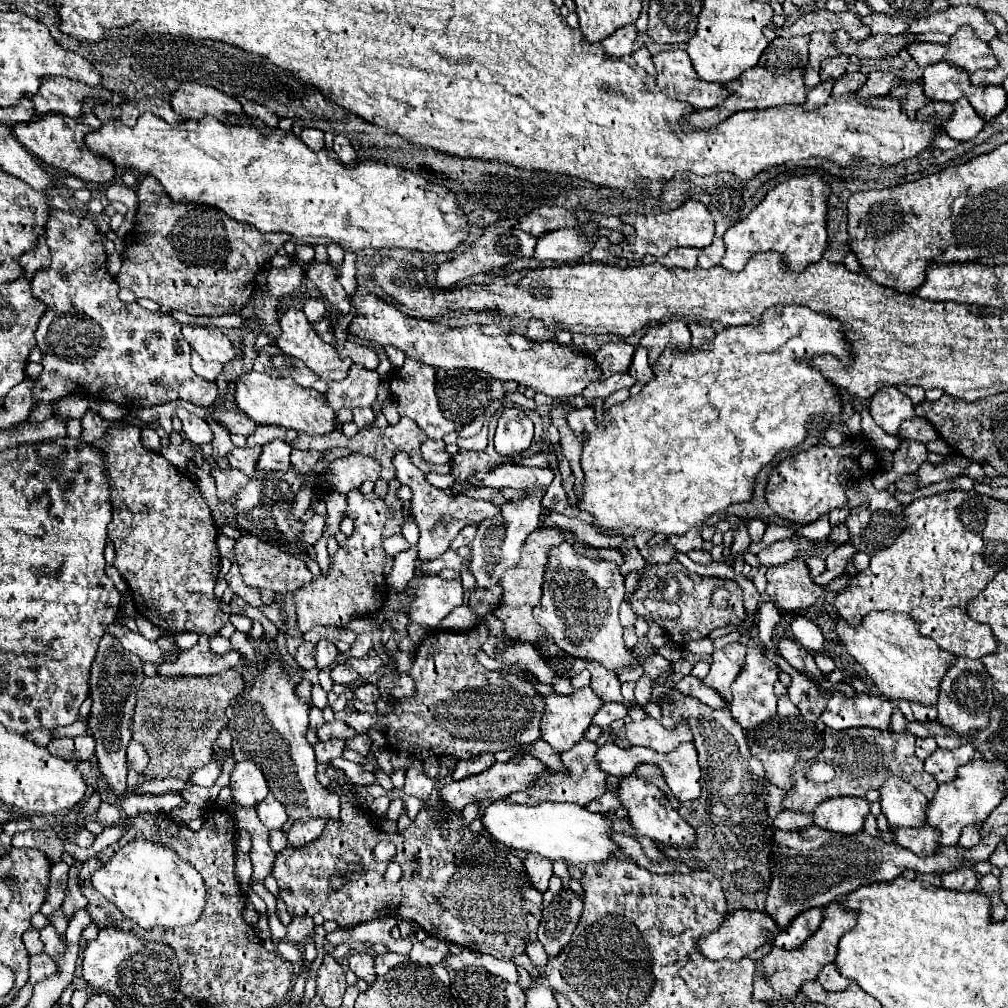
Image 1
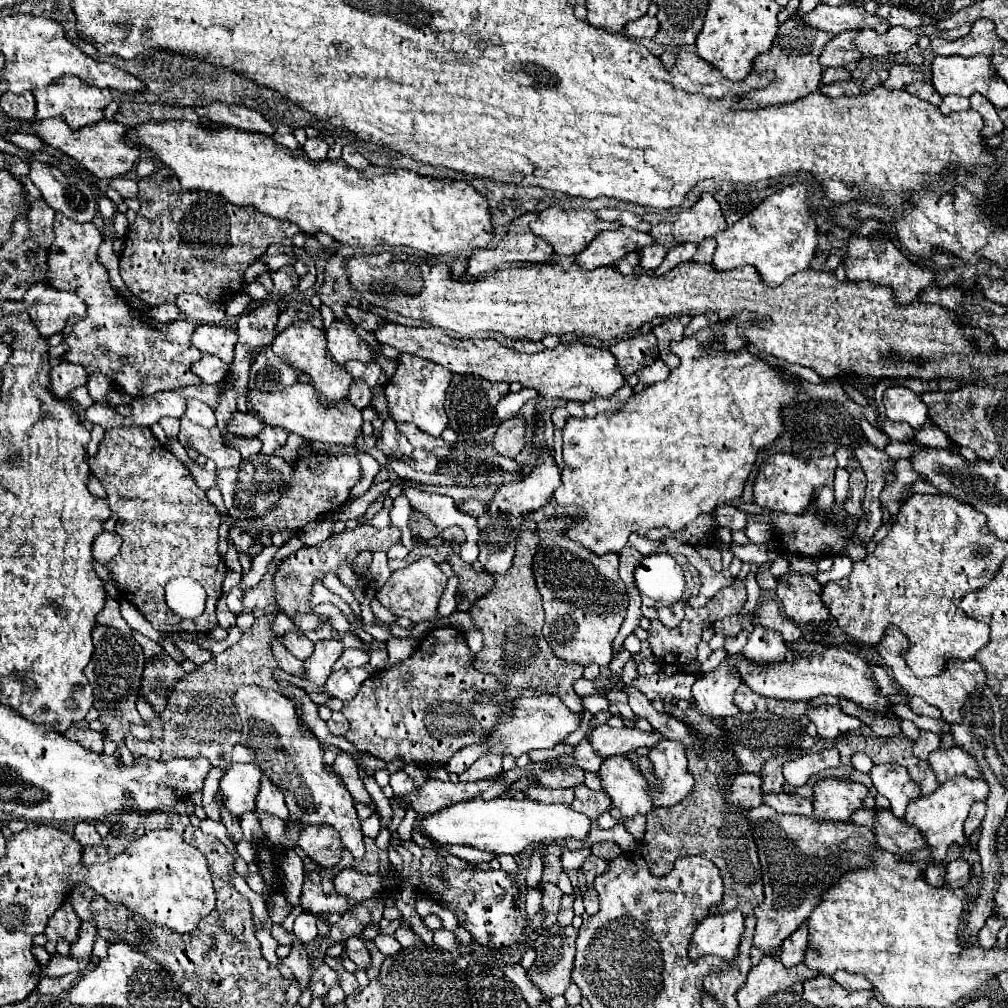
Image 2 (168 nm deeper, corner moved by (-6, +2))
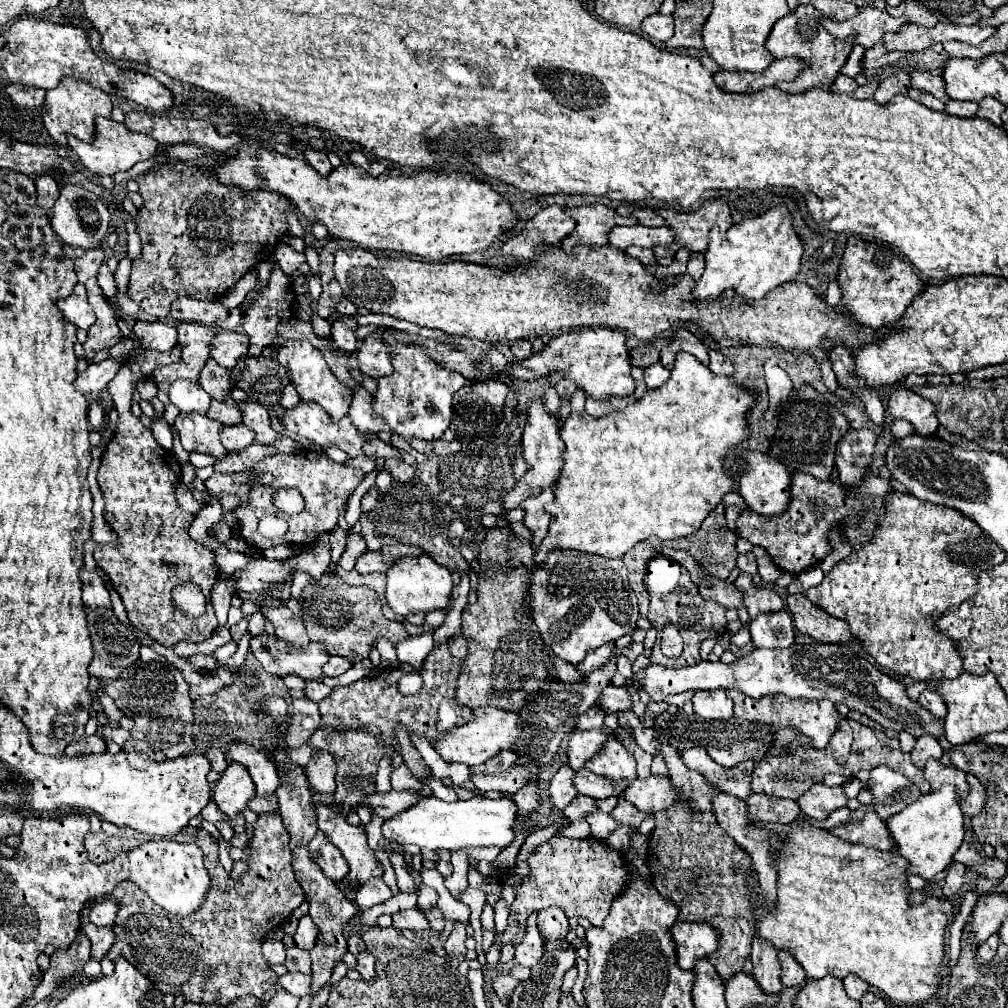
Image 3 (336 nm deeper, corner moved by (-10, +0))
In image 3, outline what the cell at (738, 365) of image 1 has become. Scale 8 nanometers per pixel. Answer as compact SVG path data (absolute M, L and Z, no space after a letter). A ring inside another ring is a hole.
M680 353L676 357L676 363L674 363L674 369L672 369L672 375L670 379L658 387L658 389L652 389L652 391L646 391L646 395L642 399L638 399L634 405L626 407L626 411L614 411L614 413L608 413L608 415L602 415L602 417L590 417L588 413L584 415L578 415L578 413L570 413L562 425L562 431L560 431L560 437L562 441L566 443L566 449L564 449L564 467L562 467L562 475L558 477L558 481L554 483L554 503L548 503L544 509L546 513L552 515L552 523L548 527L548 535L544 537L544 541L538 545L536 549L536 555L534 555L534 563L538 567L542 567L548 559L548 553L552 551L564 551L564 549L570 549L570 551L582 551L582 553L592 553L592 555L602 555L602 557L622 557L624 553L628 553L636 543L648 539L650 535L658 537L658 539L678 539L678 537L686 537L690 533L694 533L702 521L708 517L708 513L722 501L722 497L732 489L732 475L730 471L724 467L724 459L726 459L726 453L742 443L744 439L748 439L748 411L750 407L754 405L754 393L746 391L742 385L734 383L732 377L724 377L724 375L714 375L706 365L702 365L694 355L688 355L688 353Z

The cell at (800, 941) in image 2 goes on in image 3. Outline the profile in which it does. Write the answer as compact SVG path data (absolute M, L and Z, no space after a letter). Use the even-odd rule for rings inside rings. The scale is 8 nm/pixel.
M784 951L784 953L778 955L778 961L780 961L780 967L782 967L780 981L782 981L784 987L798 987L806 981L804 969L800 969L800 965L796 963L796 959L792 959L792 955L788 955Z

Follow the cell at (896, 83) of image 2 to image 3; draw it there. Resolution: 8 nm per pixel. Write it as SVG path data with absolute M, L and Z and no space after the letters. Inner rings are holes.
M914 71L914 73L910 73L910 77L912 77L912 87L932 93L942 103L950 101L948 95L946 95L946 87L944 87L946 83L944 83L944 79L940 75L934 75L934 73L928 73L928 71L924 71L924 73L922 71Z

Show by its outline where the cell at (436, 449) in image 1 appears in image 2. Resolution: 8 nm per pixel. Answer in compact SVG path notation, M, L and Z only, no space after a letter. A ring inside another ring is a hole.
M414 449L414 469L418 469L418 471L424 471L424 473L434 473L436 471L436 467L438 467L438 459L436 459L436 455L432 453L432 451L418 451L418 449Z

